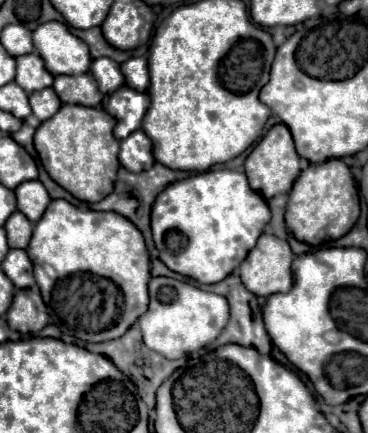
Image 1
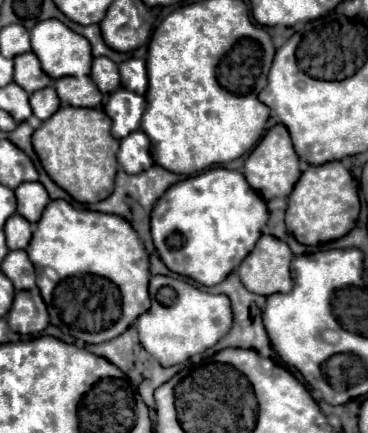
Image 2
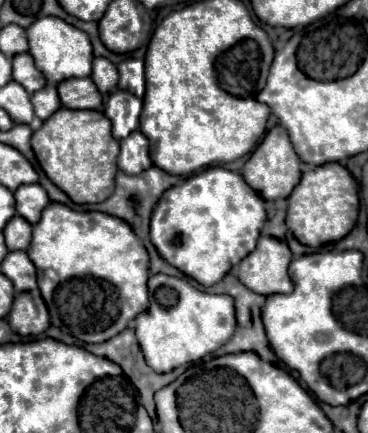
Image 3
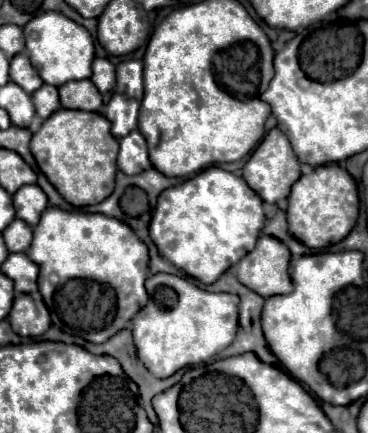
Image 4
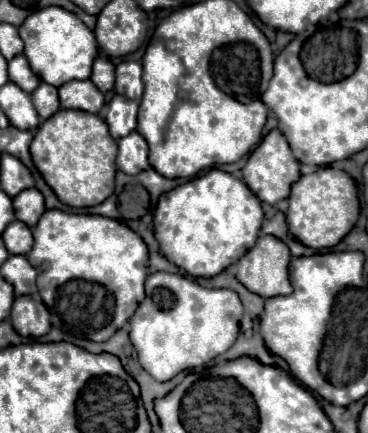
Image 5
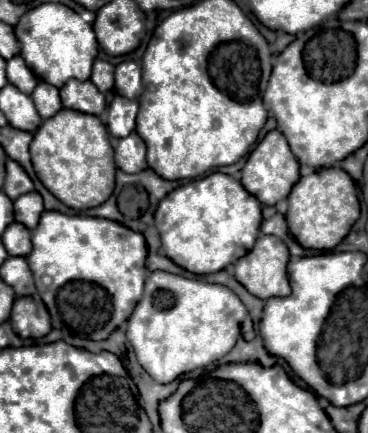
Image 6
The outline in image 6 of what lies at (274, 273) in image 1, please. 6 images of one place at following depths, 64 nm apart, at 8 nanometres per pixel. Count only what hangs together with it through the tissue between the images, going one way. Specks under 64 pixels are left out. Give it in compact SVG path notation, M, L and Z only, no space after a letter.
M262 234L252 252L236 262L236 280L256 298L268 300L274 296L288 296L290 284L286 276L288 248L276 236Z

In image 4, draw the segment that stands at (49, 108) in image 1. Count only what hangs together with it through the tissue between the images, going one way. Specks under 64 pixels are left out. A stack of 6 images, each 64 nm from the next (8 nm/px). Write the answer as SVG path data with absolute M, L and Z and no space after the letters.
M42 84L34 94L32 94L32 102L36 106L36 114L40 118L48 118L52 112L56 112L60 108L60 100L58 100L58 88L50 86L50 84Z

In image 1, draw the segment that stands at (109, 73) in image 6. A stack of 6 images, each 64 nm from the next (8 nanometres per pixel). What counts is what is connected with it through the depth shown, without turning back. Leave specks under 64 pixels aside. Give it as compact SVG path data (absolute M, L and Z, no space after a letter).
M96 58L92 62L90 72L96 78L102 94L112 94L116 88L120 88L124 84L124 76L120 72L120 66L110 58Z

